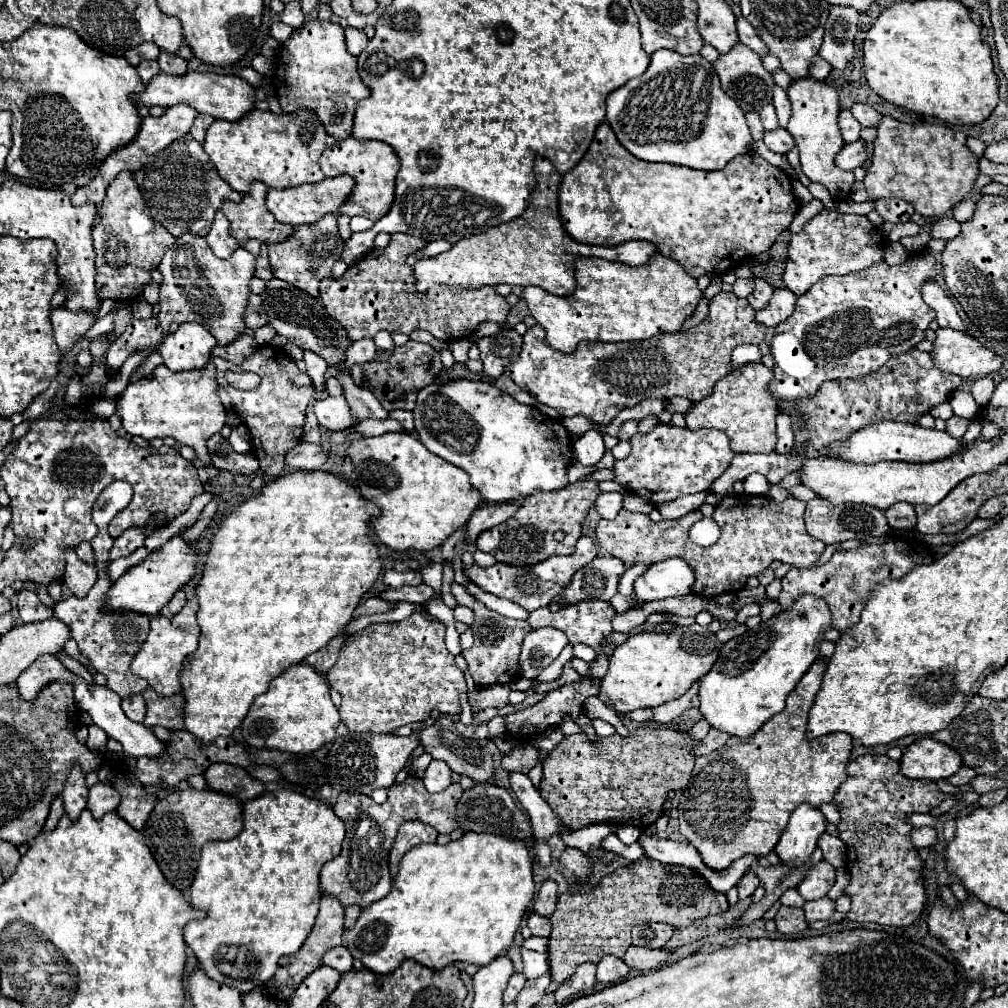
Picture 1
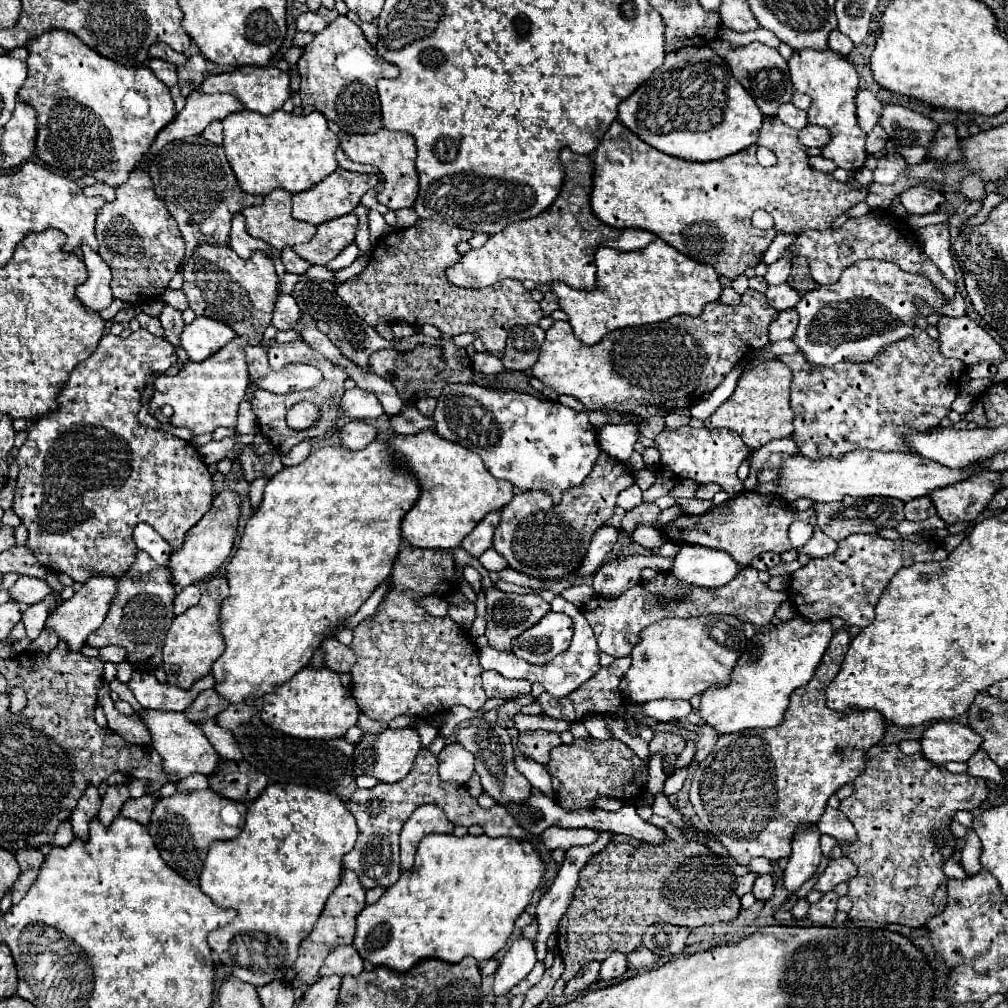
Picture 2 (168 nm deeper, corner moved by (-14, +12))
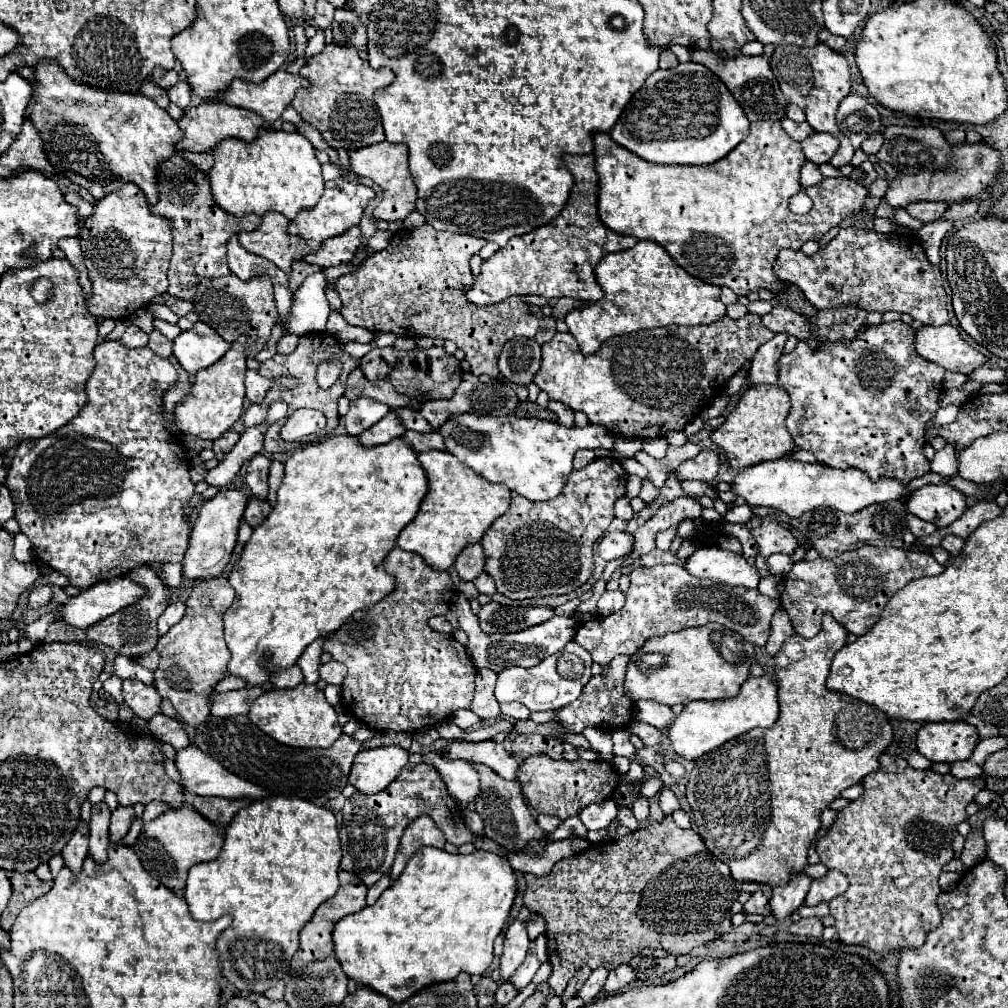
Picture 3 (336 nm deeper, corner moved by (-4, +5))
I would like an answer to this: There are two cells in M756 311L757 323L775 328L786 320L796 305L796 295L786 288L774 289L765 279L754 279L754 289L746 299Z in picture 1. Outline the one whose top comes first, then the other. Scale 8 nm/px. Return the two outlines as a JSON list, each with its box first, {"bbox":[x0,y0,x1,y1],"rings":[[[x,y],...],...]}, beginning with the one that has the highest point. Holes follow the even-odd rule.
[{"bbox":[747,279,774,311],"rings":[[[754,279],[754,289],[747,301],[751,305],[751,308],[755,311],[764,310],[769,304],[770,298],[773,296],[774,288],[769,285],[765,279]]]},{"bbox":[756,288,796,328],"rings":[[[786,288],[774,289],[773,296],[764,310],[756,311],[757,323],[767,328],[775,328],[786,320],[796,305],[796,295]]]}]

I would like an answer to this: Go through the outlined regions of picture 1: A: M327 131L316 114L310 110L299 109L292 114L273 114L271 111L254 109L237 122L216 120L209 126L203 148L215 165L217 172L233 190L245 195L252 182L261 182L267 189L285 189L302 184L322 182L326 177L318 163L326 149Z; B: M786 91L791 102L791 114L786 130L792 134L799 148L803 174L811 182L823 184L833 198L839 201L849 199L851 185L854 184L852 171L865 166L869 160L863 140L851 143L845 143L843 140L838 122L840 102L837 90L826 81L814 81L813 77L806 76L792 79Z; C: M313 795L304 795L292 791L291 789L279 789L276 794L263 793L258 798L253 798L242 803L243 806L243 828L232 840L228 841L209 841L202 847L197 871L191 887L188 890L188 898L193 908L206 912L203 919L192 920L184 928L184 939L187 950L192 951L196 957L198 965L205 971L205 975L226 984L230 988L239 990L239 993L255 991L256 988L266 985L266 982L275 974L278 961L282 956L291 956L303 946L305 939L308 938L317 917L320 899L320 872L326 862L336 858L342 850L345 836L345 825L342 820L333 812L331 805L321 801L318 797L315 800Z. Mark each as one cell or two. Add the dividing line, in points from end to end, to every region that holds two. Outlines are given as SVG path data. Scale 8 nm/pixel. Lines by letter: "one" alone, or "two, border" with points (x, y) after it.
A: one
B: two, border (845, 143), (836, 154), (834, 162), (842, 169), (851, 171)
C: one

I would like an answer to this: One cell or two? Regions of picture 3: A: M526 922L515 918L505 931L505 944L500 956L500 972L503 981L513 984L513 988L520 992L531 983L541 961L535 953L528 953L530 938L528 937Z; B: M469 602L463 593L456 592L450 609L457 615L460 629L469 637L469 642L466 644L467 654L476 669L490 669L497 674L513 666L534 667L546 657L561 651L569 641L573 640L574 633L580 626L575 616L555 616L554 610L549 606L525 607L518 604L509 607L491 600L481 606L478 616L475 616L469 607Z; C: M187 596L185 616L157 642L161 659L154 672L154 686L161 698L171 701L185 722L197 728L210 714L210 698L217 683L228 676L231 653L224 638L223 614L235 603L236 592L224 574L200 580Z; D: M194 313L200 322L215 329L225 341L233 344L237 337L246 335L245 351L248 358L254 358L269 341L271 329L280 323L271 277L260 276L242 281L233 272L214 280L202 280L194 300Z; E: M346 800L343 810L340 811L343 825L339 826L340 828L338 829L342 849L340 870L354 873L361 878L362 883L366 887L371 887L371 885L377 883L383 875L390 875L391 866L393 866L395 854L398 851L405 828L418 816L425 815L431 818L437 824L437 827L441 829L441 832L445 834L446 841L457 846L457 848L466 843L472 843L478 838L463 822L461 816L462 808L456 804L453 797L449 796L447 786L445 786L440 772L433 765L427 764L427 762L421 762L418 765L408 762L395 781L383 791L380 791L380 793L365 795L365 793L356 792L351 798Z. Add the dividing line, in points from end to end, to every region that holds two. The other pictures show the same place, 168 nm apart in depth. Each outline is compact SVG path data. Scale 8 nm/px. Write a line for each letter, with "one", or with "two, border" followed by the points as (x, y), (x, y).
A: two, border (528, 954), (518, 967), (508, 980)
B: two, border (478, 616), (478, 624), (482, 629), (500, 632), (527, 628), (554, 616)
C: one
D: one
E: one

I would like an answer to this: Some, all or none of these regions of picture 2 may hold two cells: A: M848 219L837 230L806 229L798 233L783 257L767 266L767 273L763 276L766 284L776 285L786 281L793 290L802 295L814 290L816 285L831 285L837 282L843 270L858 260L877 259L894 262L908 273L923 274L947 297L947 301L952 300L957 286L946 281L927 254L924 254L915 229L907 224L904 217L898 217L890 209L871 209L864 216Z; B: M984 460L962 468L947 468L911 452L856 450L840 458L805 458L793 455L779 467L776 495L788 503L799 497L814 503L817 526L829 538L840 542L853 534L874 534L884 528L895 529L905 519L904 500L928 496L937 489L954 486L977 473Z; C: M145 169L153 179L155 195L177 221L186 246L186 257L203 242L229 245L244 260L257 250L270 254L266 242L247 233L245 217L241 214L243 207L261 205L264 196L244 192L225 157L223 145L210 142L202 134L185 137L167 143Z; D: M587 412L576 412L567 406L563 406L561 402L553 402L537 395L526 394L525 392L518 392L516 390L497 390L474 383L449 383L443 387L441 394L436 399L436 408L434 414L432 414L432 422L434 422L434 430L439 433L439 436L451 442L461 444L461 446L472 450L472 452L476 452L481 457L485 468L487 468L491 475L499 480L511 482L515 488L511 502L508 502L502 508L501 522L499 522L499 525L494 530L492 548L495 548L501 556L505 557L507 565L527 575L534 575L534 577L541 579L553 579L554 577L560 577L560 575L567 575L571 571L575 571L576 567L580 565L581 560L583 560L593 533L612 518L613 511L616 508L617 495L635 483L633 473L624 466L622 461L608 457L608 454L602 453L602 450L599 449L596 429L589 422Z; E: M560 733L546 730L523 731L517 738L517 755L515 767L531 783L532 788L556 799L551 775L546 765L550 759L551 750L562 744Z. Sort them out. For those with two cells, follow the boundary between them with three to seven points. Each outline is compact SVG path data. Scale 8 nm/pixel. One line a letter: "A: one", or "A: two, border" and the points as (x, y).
A: two, border (786, 281), (791, 258), (799, 253), (807, 260), (808, 272), (817, 284)
B: two, border (903, 501), (885, 495), (846, 495), (837, 501), (814, 503)
C: two, border (240, 212), (238, 211), (230, 221), (229, 244)
D: two, border (601, 452), (581, 484), (555, 494), (542, 489), (515, 490)
E: two, border (517, 754), (531, 757), (545, 766)

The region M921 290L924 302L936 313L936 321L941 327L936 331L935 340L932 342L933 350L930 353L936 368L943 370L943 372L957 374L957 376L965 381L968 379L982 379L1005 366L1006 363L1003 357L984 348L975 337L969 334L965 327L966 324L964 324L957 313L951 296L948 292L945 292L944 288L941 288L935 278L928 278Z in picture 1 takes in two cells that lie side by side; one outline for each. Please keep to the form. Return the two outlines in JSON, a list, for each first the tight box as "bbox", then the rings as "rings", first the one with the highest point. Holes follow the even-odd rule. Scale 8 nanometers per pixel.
[{"bbox":[922,278,968,333],"rings":[[[928,278],[923,284],[922,298],[936,313],[936,321],[940,327],[947,327],[952,330],[968,333],[966,324],[957,313],[955,304],[948,292],[941,288],[935,278]]]},{"bbox":[930,327,1006,381],"rings":[[[941,327],[936,331],[936,337],[932,343],[933,350],[931,350],[930,356],[935,367],[943,370],[943,372],[957,374],[957,376],[961,377],[964,381],[987,377],[993,372],[996,372],[996,370],[1000,370],[1006,364],[1003,357],[984,348],[984,346],[981,345],[975,337],[971,336],[969,332],[960,332],[960,330]]]}]

